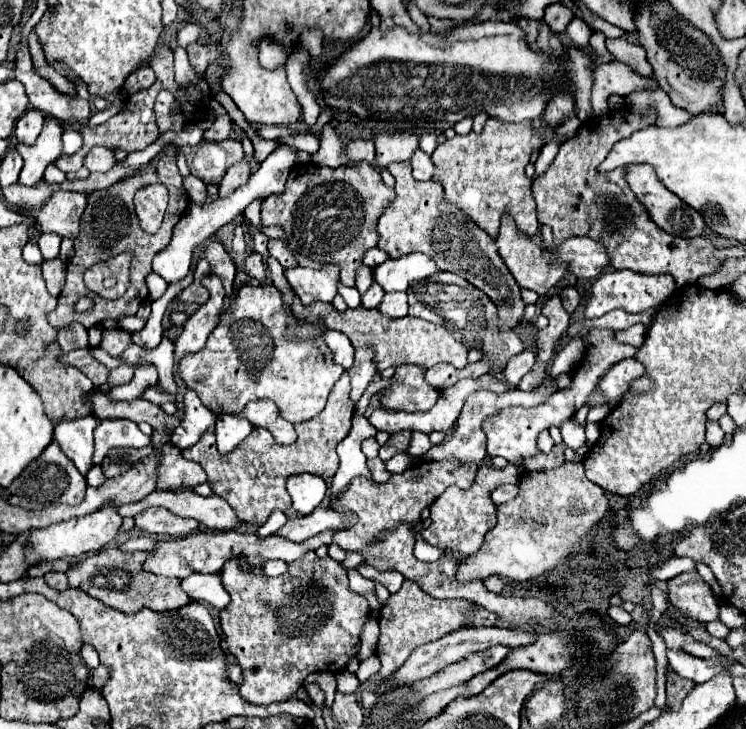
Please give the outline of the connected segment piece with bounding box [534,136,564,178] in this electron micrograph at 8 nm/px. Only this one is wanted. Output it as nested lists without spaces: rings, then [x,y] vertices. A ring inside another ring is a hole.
[[[552,138],[542,150],[540,150],[540,156],[538,156],[538,160],[536,160],[536,174],[534,174],[534,178],[540,178],[544,172],[546,172],[546,168],[554,162],[554,158],[556,158],[556,154],[558,154],[558,146],[562,144],[564,140],[562,138]]]

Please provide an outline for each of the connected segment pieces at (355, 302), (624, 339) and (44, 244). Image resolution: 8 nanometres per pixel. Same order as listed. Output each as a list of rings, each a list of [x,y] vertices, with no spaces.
[[[338,284],[338,294],[344,298],[344,302],[348,304],[348,308],[360,306],[360,294],[358,294],[356,288],[346,288],[344,284]]]
[[[634,324],[632,328],[618,332],[616,334],[616,340],[620,344],[630,344],[634,348],[640,348],[642,342],[644,342],[644,336],[646,336],[646,326],[644,324]]]
[[[40,234],[38,246],[40,246],[40,252],[42,252],[42,256],[46,260],[58,258],[58,254],[60,254],[60,236],[56,236],[56,234]]]

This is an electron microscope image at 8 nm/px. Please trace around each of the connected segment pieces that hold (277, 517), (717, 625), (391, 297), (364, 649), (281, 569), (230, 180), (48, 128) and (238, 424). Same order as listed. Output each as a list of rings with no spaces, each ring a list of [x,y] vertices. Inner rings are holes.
[[[276,510],[276,512],[272,512],[272,516],[268,518],[268,522],[258,528],[256,534],[258,534],[258,536],[270,536],[270,534],[278,532],[284,524],[286,524],[286,514],[280,512],[280,510]]]
[[[720,620],[708,622],[708,624],[706,624],[706,630],[708,630],[712,636],[716,636],[716,638],[726,638],[728,632],[730,632],[730,628],[728,628],[726,624],[722,624]]]
[[[406,292],[386,294],[382,304],[378,306],[378,310],[388,314],[390,318],[404,318],[404,316],[408,316],[408,294]]]
[[[372,612],[362,630],[362,646],[358,652],[358,660],[362,662],[370,658],[376,650],[376,644],[378,644],[378,612]]]
[[[268,560],[264,563],[261,570],[253,570],[256,575],[276,577],[284,574],[287,564],[282,560]]]
[[[240,160],[234,166],[230,166],[226,176],[218,184],[220,196],[228,196],[230,192],[234,192],[240,184],[244,184],[250,178],[250,174],[252,174],[252,162],[250,160]]]
[[[46,122],[34,146],[18,144],[16,150],[24,158],[24,168],[20,172],[18,182],[22,186],[34,186],[42,180],[42,174],[50,162],[54,162],[62,154],[62,128],[58,122]]]
[[[224,414],[218,416],[214,434],[218,440],[218,452],[220,454],[230,454],[244,438],[250,436],[250,432],[254,430],[254,426],[248,420],[242,420],[240,416],[232,416],[232,414]]]

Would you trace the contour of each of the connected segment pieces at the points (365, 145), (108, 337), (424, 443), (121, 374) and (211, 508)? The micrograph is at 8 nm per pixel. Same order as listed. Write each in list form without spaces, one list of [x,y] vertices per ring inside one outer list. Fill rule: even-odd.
[[[354,140],[354,142],[348,142],[346,156],[348,156],[348,166],[350,164],[358,164],[358,162],[372,164],[375,160],[375,146],[373,141]]]
[[[104,330],[100,348],[106,350],[112,358],[120,358],[132,346],[132,334],[124,330]]]
[[[412,432],[412,440],[410,440],[410,446],[408,446],[410,456],[420,458],[420,456],[424,456],[428,452],[430,446],[432,444],[428,440],[428,434],[424,434],[424,432]]]
[[[120,364],[116,370],[110,370],[110,376],[108,376],[108,384],[110,386],[118,386],[118,384],[128,384],[132,380],[132,374],[134,374],[134,364]]]
[[[184,490],[184,492],[152,492],[150,496],[146,496],[144,500],[136,502],[136,504],[120,506],[118,514],[122,518],[126,518],[126,516],[134,518],[136,512],[142,512],[148,506],[164,506],[164,508],[172,510],[178,516],[196,518],[206,528],[222,530],[222,532],[224,530],[238,530],[244,524],[244,522],[238,520],[238,516],[230,508],[230,504],[226,500],[222,500],[220,496],[204,498],[204,496],[198,496],[192,490]]]

